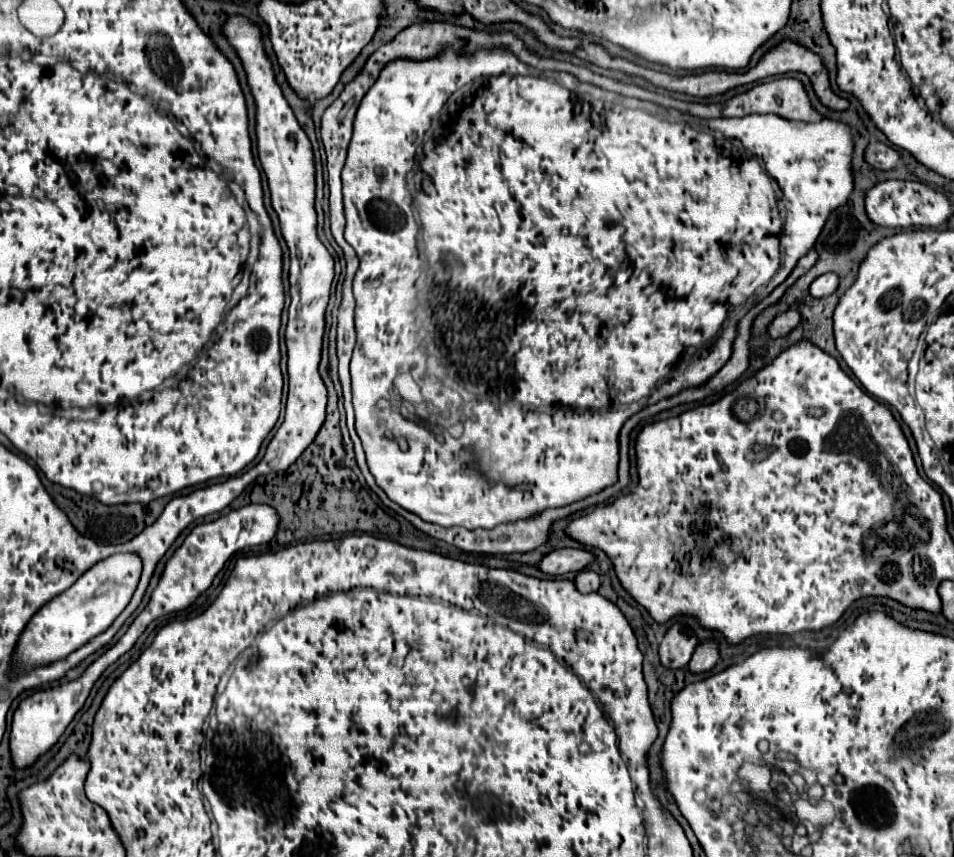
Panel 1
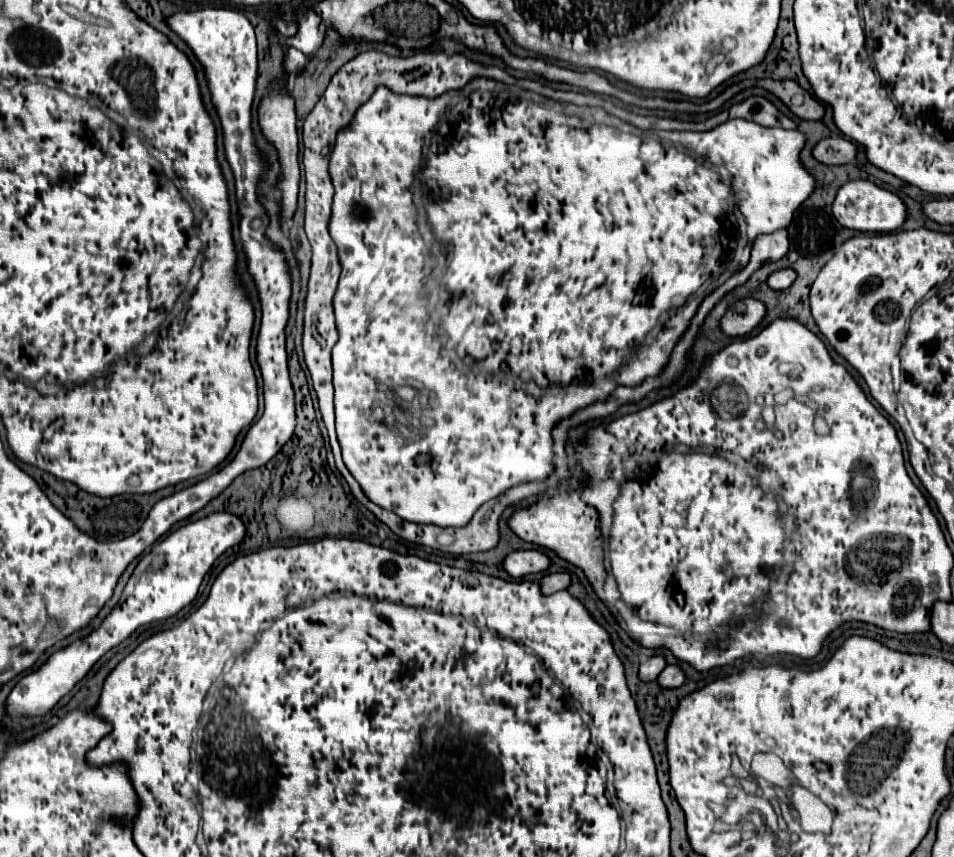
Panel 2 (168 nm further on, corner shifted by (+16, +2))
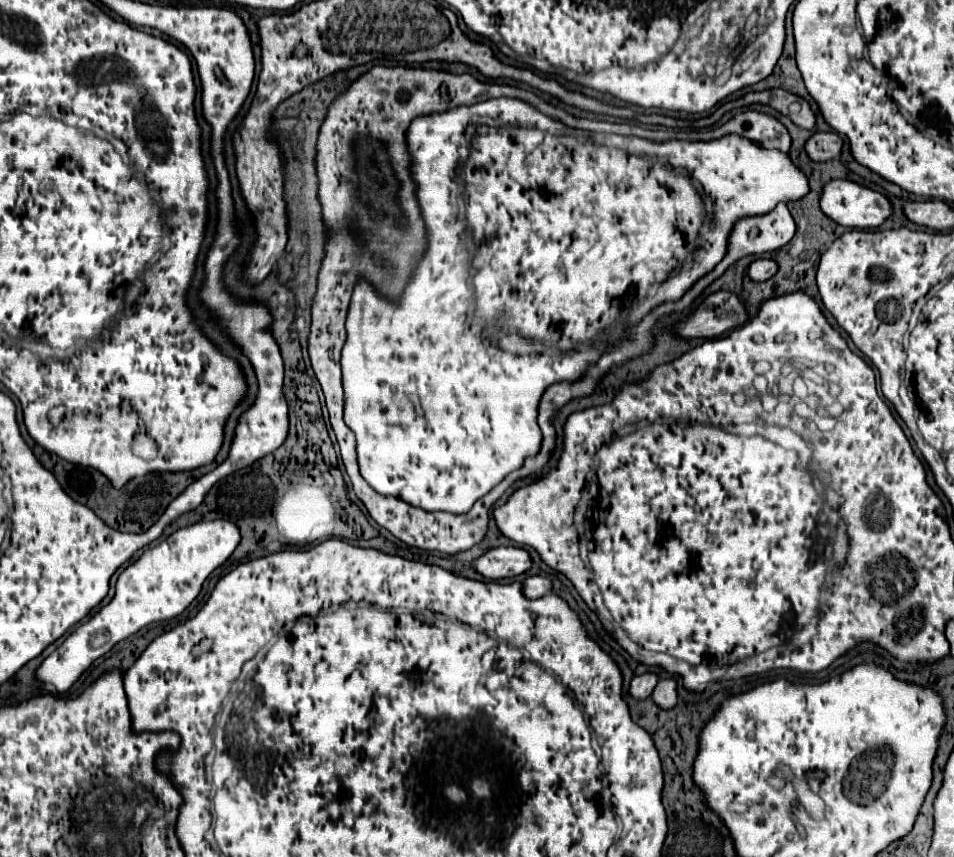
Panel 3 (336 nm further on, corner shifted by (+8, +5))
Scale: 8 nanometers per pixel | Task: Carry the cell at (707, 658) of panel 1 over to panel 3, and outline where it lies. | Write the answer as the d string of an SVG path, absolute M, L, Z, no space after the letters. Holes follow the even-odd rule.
M664 678L658 682L658 686L652 692L652 700L656 704L662 704L662 708L672 708L678 700L678 684L674 678Z

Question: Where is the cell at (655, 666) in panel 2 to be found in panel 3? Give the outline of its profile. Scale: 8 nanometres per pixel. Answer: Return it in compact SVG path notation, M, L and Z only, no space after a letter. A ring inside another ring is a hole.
M656 672L638 674L638 676L634 676L634 680L630 684L630 694L634 698L648 698L656 684L658 684L658 674Z

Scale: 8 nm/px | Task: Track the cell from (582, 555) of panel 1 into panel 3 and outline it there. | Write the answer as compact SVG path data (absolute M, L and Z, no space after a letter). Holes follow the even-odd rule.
M500 546L500 548L492 548L484 556L480 556L474 562L474 568L490 580L514 578L532 568L532 556L524 548Z

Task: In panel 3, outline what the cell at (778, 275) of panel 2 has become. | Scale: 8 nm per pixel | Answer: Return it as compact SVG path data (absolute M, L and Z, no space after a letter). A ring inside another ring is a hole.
M772 258L756 260L756 262L752 262L750 268L748 268L748 276L750 276L752 280L756 280L756 282L766 282L766 280L770 280L776 272L778 272L778 264L776 264L776 260L772 260Z

